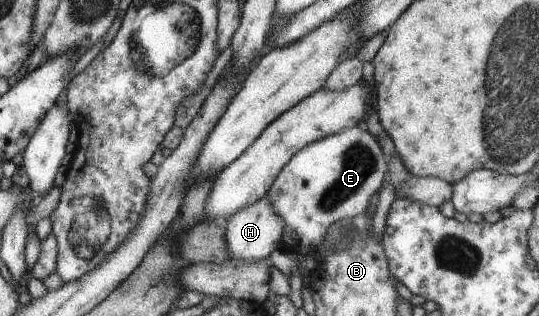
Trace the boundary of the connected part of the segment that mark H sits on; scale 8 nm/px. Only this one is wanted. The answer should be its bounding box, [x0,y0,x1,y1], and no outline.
[225,193,285,262]

